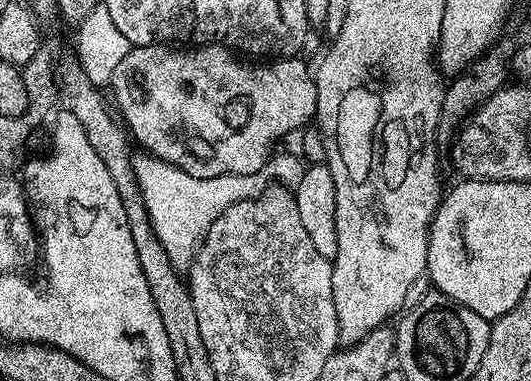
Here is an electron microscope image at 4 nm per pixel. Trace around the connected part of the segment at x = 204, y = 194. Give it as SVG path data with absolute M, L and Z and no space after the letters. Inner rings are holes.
M142 151L134 157L136 183L140 187L148 219L152 223L156 239L164 247L164 251L168 251L168 259L175 269L189 270L207 231L221 213L228 211L228 207L251 200L273 182L270 181L273 177L278 180L275 182L286 187L296 186L300 179L304 179L307 162L297 152L280 153L271 156L259 173L235 177L193 177L151 153Z

